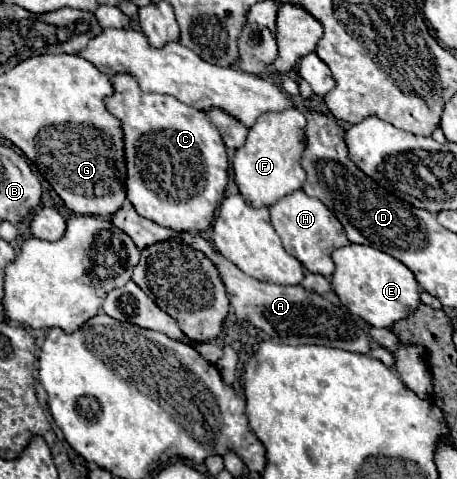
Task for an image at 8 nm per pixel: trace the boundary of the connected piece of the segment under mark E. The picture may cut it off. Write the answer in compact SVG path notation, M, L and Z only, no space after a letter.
M348 244L332 252L336 266L332 288L340 302L354 314L376 328L390 328L394 322L408 318L420 304L420 286L414 274L396 258L364 244Z

